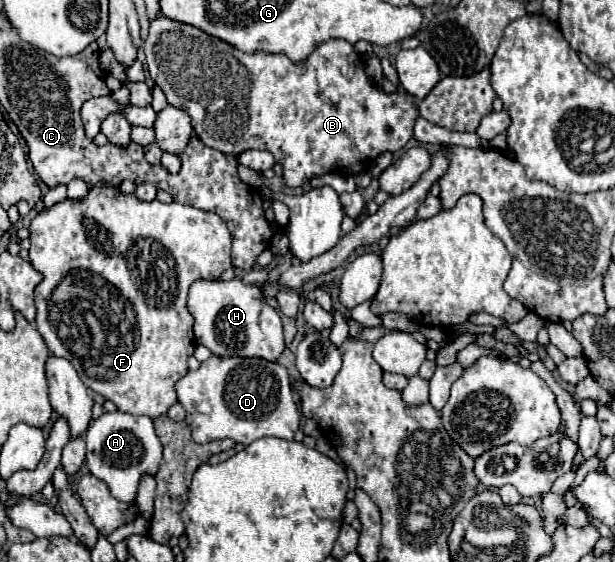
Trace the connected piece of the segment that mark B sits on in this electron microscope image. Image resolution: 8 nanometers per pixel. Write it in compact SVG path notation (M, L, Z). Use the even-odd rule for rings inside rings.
M158 16L150 22L144 54L154 84L162 88L170 106L184 110L192 118L192 128L206 146L232 156L250 148L268 150L282 164L284 182L290 188L302 186L312 176L326 172L350 176L368 172L382 152L398 152L414 136L416 100L406 92L386 94L370 82L362 58L346 40L326 40L306 60L292 62L286 54L240 52L196 26Z

